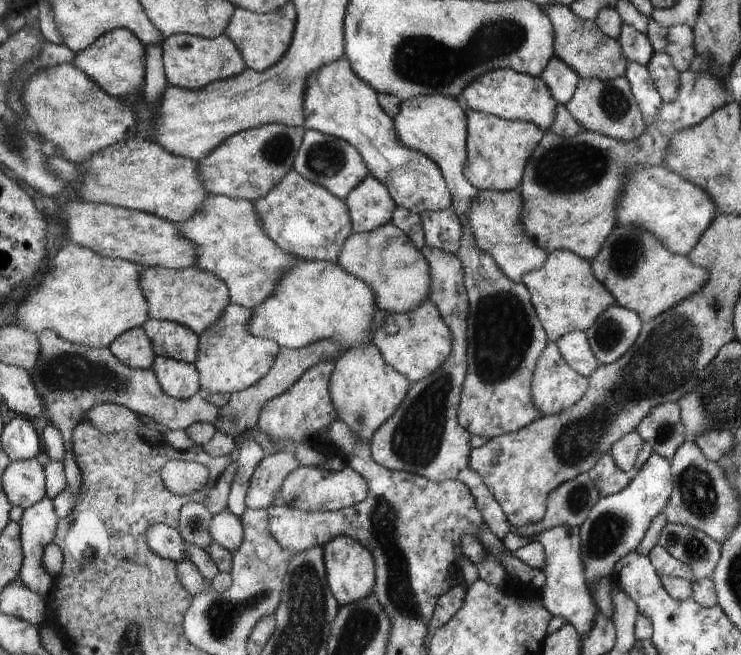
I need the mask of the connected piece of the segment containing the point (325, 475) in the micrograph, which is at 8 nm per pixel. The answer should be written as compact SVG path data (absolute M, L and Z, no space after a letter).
M302 465L284 479L279 492L280 496L284 498L284 505L308 512L318 512L337 511L341 508L354 506L366 499L370 490L367 480L364 480L359 472L349 466L334 472L334 470L322 470L316 465Z

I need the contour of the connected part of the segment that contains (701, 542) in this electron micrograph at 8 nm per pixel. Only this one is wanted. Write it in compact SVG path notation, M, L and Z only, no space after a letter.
M666 523L659 536L659 545L692 569L692 582L711 578L723 544L712 540L707 533L682 524Z

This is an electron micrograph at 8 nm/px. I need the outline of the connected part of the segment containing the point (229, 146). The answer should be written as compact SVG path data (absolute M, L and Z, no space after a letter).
M275 123L240 131L230 136L208 156L198 160L200 182L211 194L251 200L254 203L256 199L272 191L293 170L305 134L305 126L296 128Z

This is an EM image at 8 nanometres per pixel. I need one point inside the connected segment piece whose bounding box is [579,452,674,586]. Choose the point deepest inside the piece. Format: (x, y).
(616, 524)

